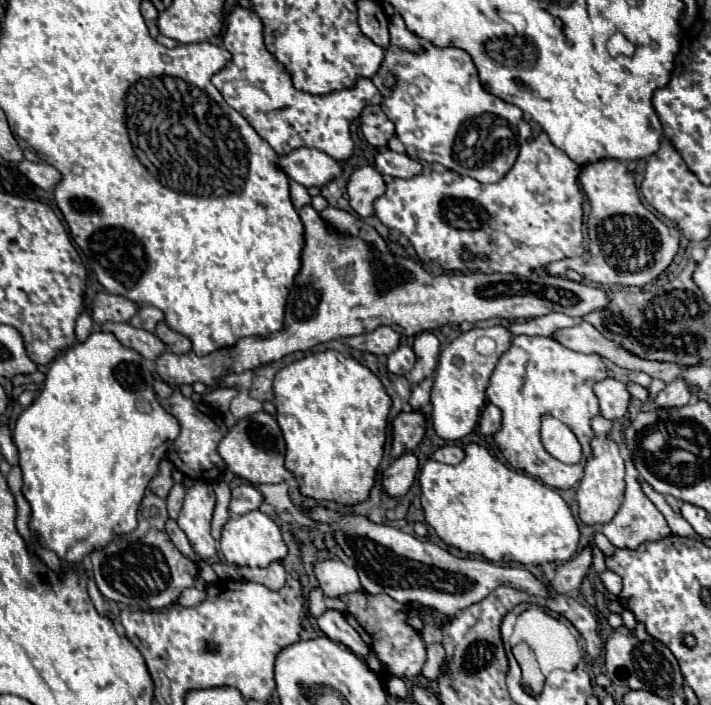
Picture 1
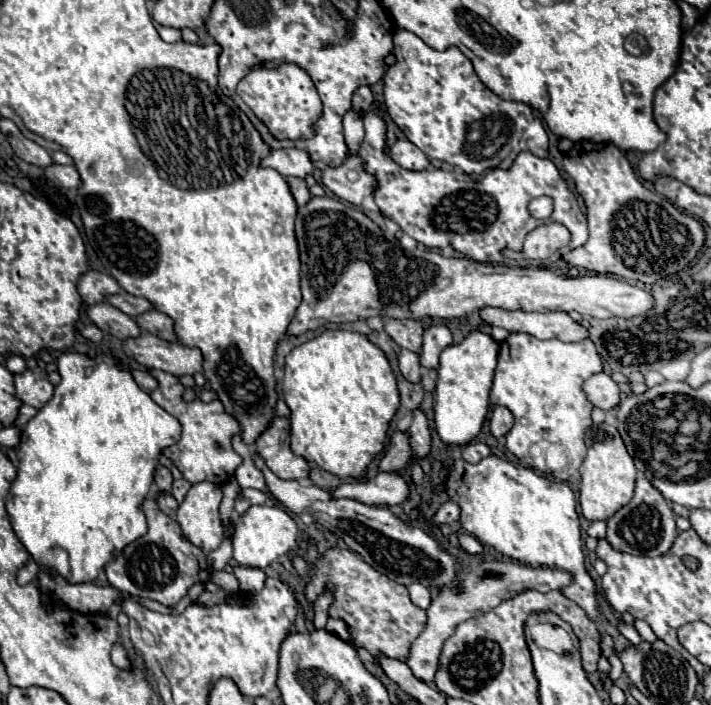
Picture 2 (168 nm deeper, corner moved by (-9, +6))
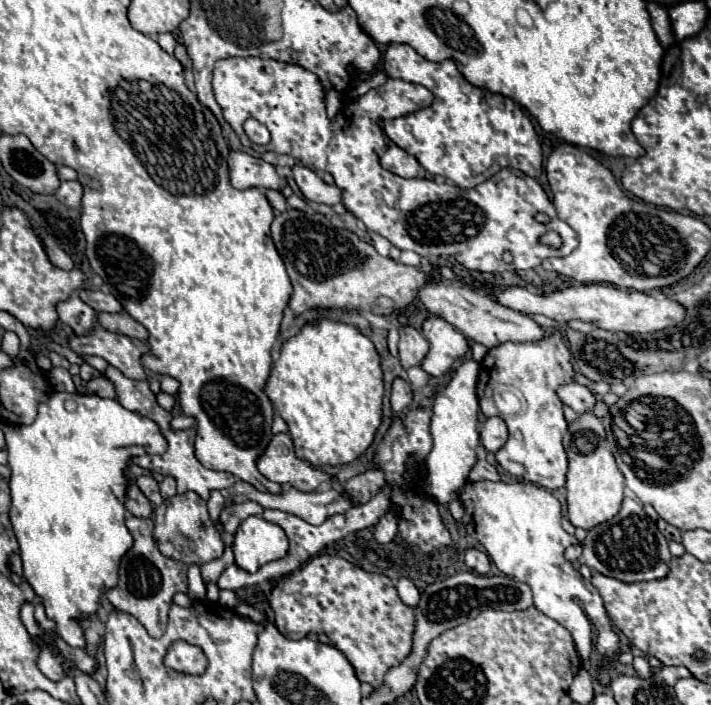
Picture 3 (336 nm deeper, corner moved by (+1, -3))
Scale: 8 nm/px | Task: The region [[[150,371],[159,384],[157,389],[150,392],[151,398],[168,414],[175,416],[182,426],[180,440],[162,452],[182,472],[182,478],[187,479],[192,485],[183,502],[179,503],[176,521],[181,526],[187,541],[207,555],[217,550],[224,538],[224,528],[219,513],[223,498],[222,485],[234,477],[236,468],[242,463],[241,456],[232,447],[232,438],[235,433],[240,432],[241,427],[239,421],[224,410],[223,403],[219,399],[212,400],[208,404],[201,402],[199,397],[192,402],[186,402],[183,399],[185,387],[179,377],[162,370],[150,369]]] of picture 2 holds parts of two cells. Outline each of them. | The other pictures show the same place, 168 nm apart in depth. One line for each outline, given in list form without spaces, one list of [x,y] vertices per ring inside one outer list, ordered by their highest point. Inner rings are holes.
[[[150,369],[150,371],[159,384],[157,389],[150,392],[151,398],[168,414],[175,416],[182,426],[180,440],[173,446],[163,449],[163,455],[173,461],[174,466],[182,472],[182,478],[191,482],[191,485],[203,481],[218,485],[229,482],[234,477],[236,468],[242,463],[241,456],[232,447],[233,436],[241,430],[239,421],[224,410],[223,403],[219,399],[212,400],[208,404],[201,402],[199,397],[192,402],[186,402],[183,399],[185,387],[179,377],[162,370]]]
[[[203,481],[192,484],[176,510],[176,521],[183,535],[203,550],[205,555],[217,550],[224,538],[219,507],[223,498],[222,485]]]

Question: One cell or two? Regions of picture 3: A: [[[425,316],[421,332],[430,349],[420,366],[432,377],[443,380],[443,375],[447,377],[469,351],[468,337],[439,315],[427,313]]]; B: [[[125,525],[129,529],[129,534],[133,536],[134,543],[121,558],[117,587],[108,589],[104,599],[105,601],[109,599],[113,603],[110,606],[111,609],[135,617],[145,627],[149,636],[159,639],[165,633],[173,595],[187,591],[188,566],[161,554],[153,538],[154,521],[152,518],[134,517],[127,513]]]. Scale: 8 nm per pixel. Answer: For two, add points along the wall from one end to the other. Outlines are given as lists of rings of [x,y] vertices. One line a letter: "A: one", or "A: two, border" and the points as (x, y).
A: one
B: one

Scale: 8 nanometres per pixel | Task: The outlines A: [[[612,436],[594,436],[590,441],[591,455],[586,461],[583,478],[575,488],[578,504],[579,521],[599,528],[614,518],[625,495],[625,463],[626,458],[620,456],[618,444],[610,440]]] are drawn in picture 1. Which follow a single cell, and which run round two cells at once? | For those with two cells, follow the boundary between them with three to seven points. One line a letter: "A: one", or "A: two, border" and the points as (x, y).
A: one

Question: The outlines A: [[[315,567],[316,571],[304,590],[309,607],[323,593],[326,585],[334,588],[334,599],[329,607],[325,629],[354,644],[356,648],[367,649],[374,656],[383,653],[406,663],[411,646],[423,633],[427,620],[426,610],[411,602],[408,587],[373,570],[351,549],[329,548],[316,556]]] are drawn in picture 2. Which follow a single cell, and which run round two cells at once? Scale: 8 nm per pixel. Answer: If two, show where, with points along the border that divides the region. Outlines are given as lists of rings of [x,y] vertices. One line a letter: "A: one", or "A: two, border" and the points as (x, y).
A: two, border (329, 617), (341, 618), (346, 623), (351, 631), (352, 642)

